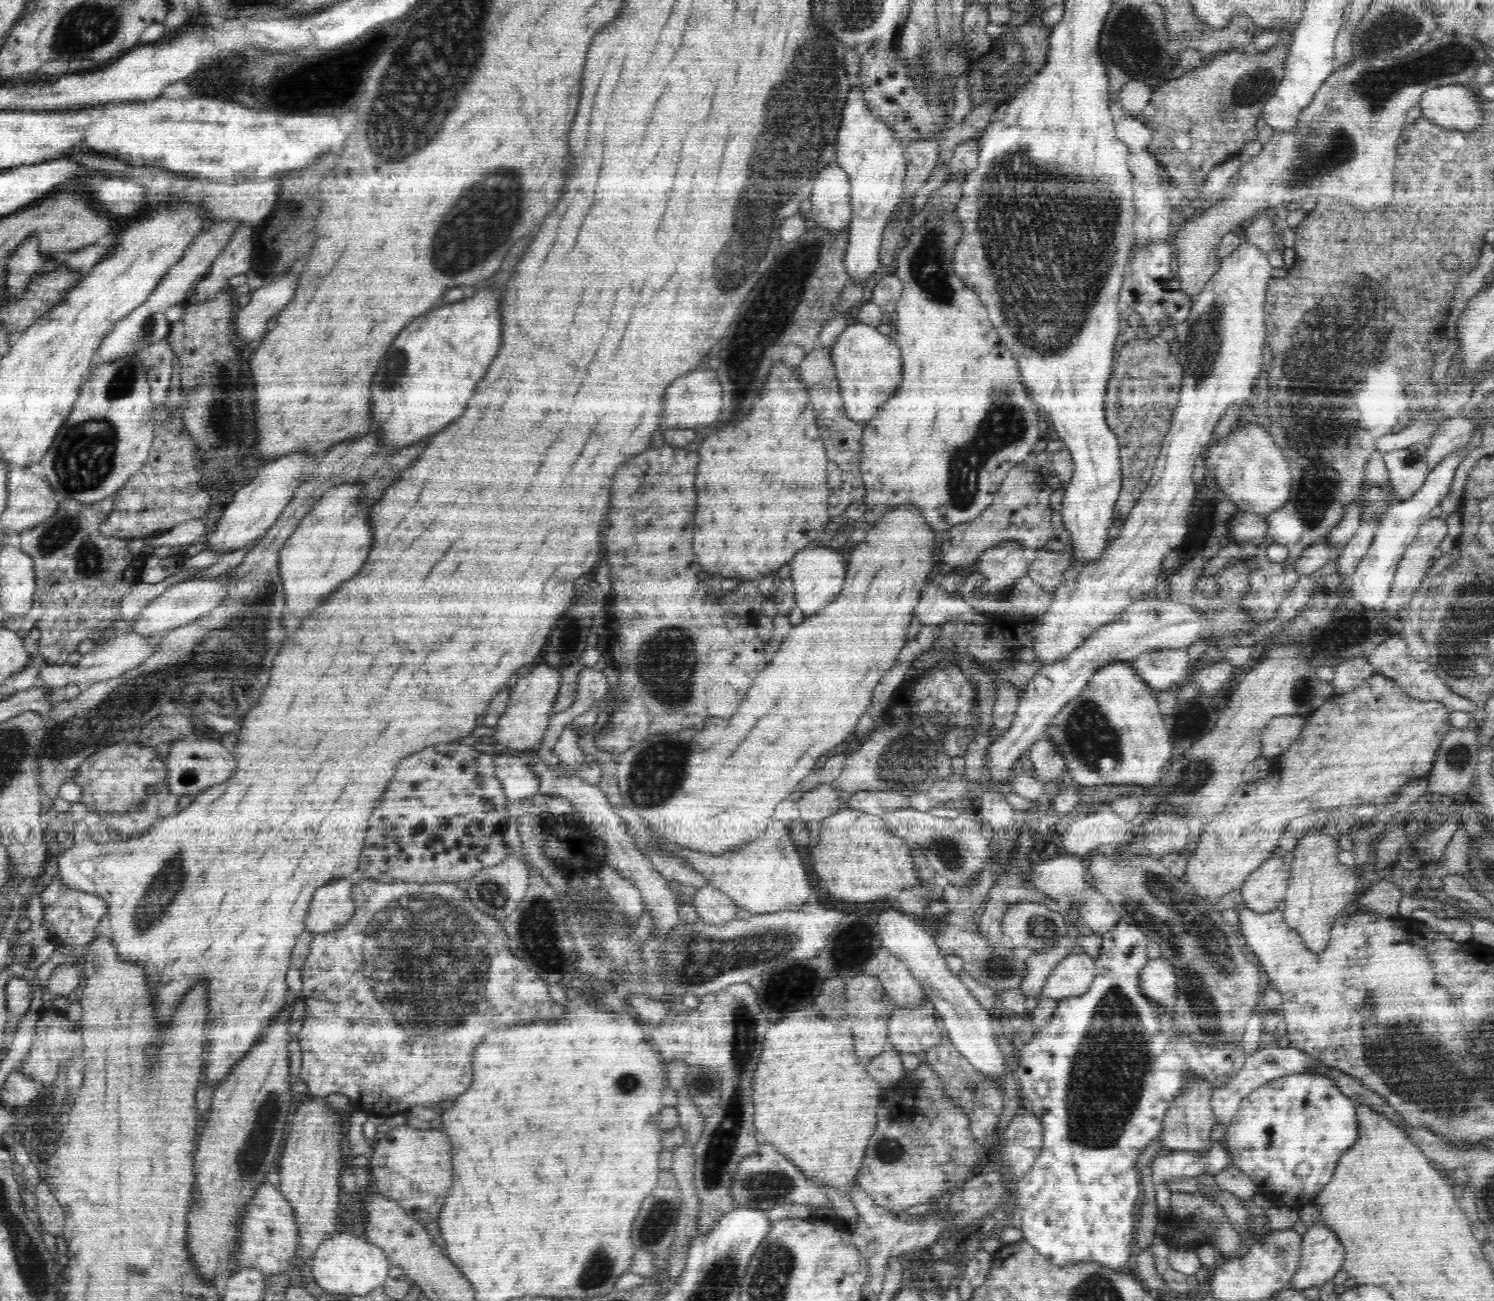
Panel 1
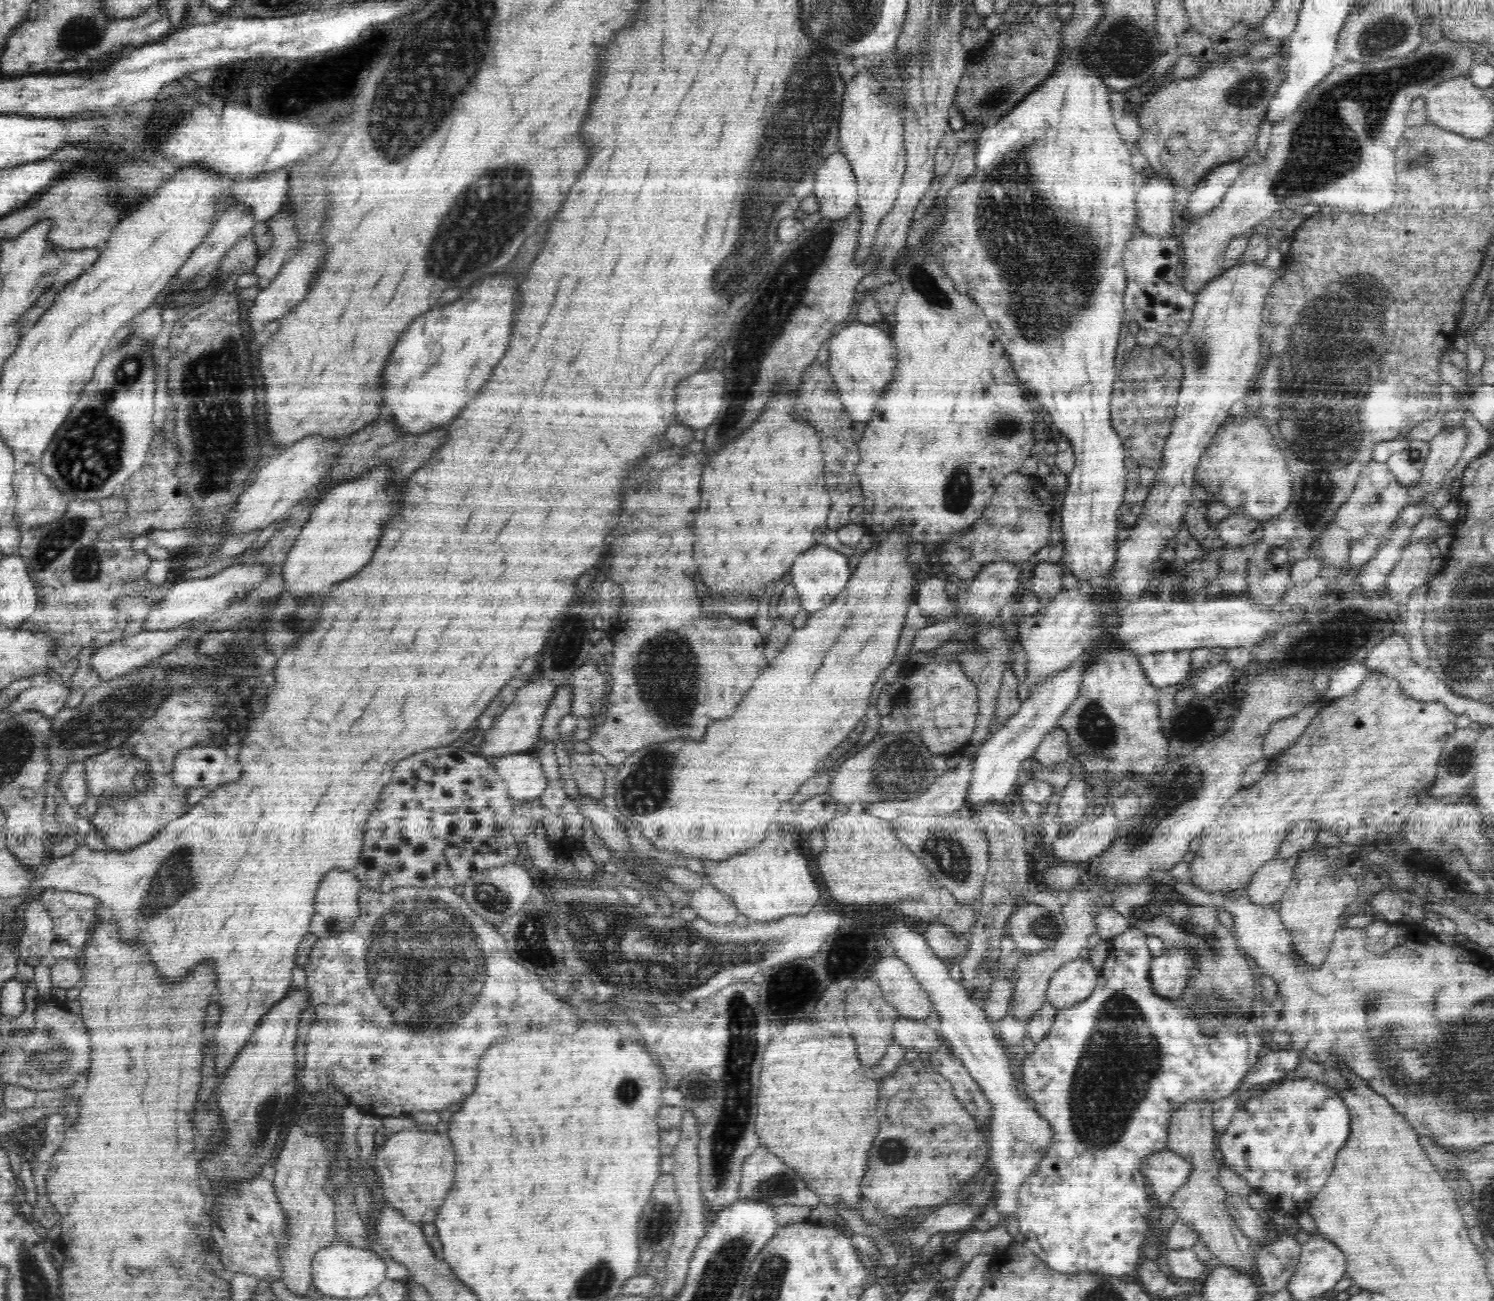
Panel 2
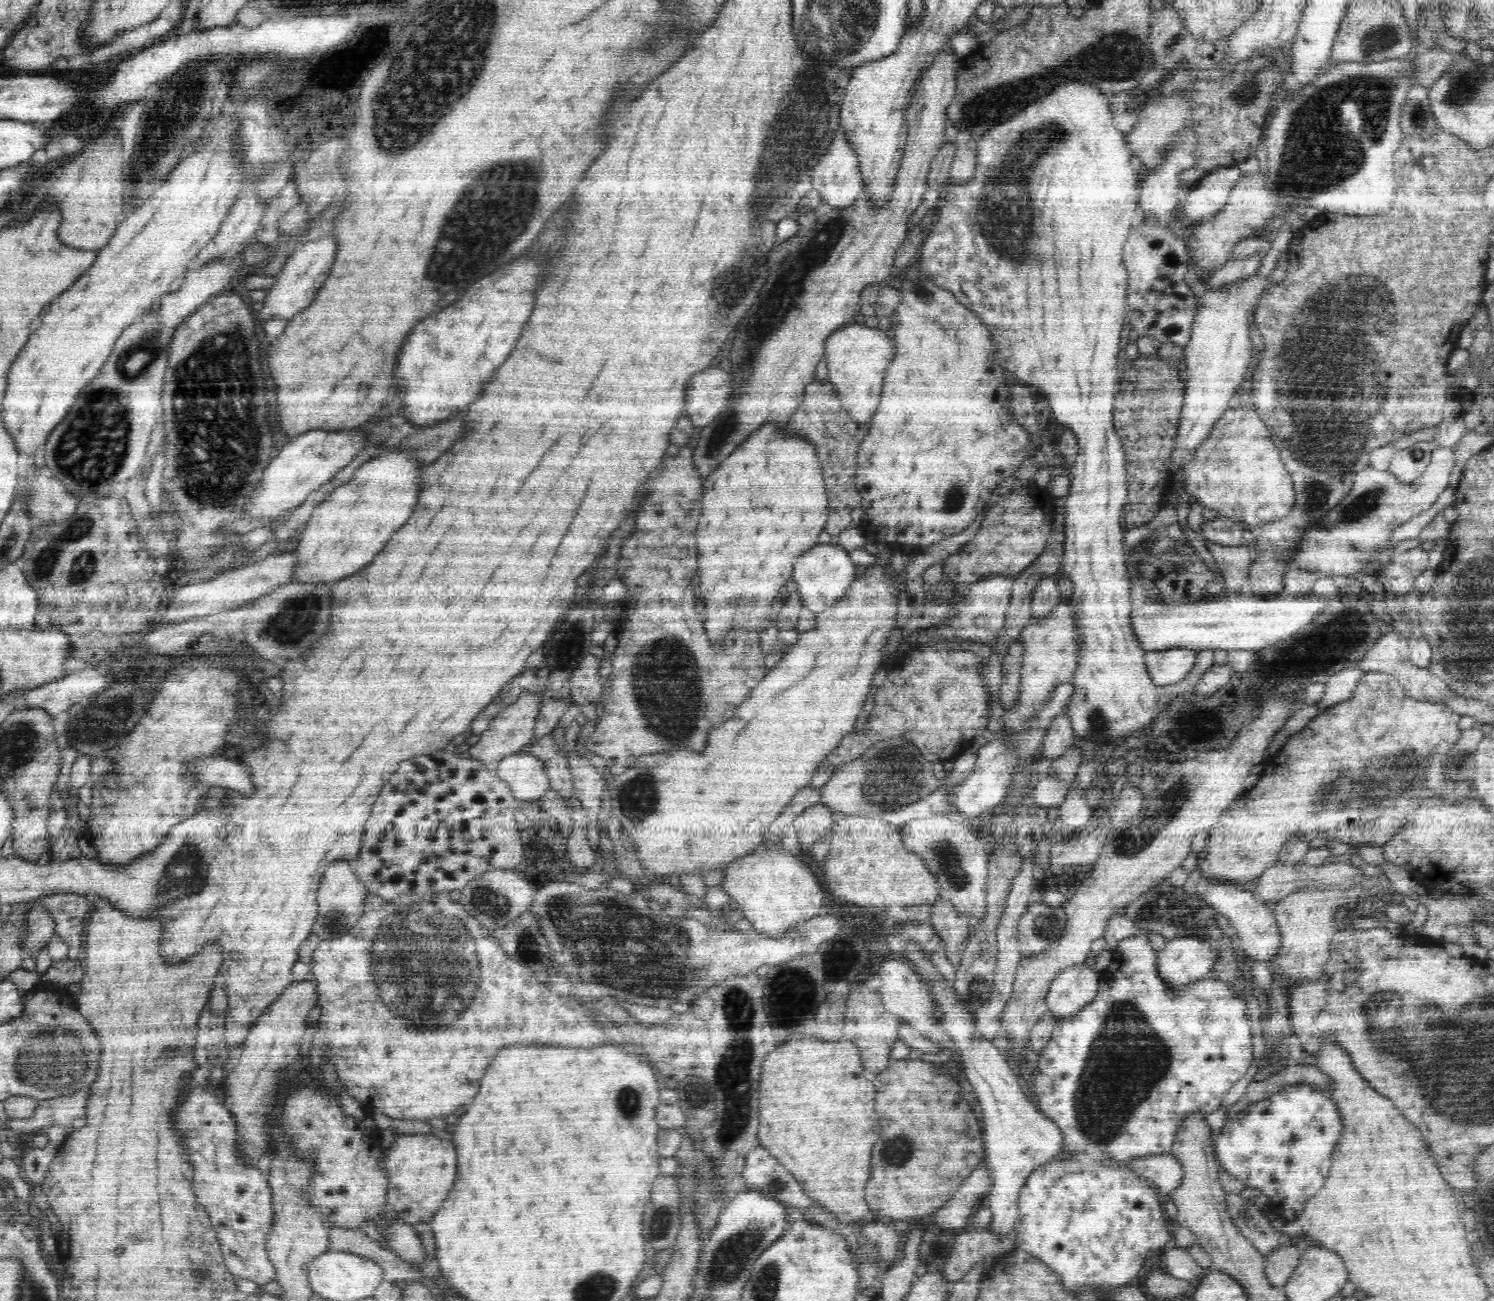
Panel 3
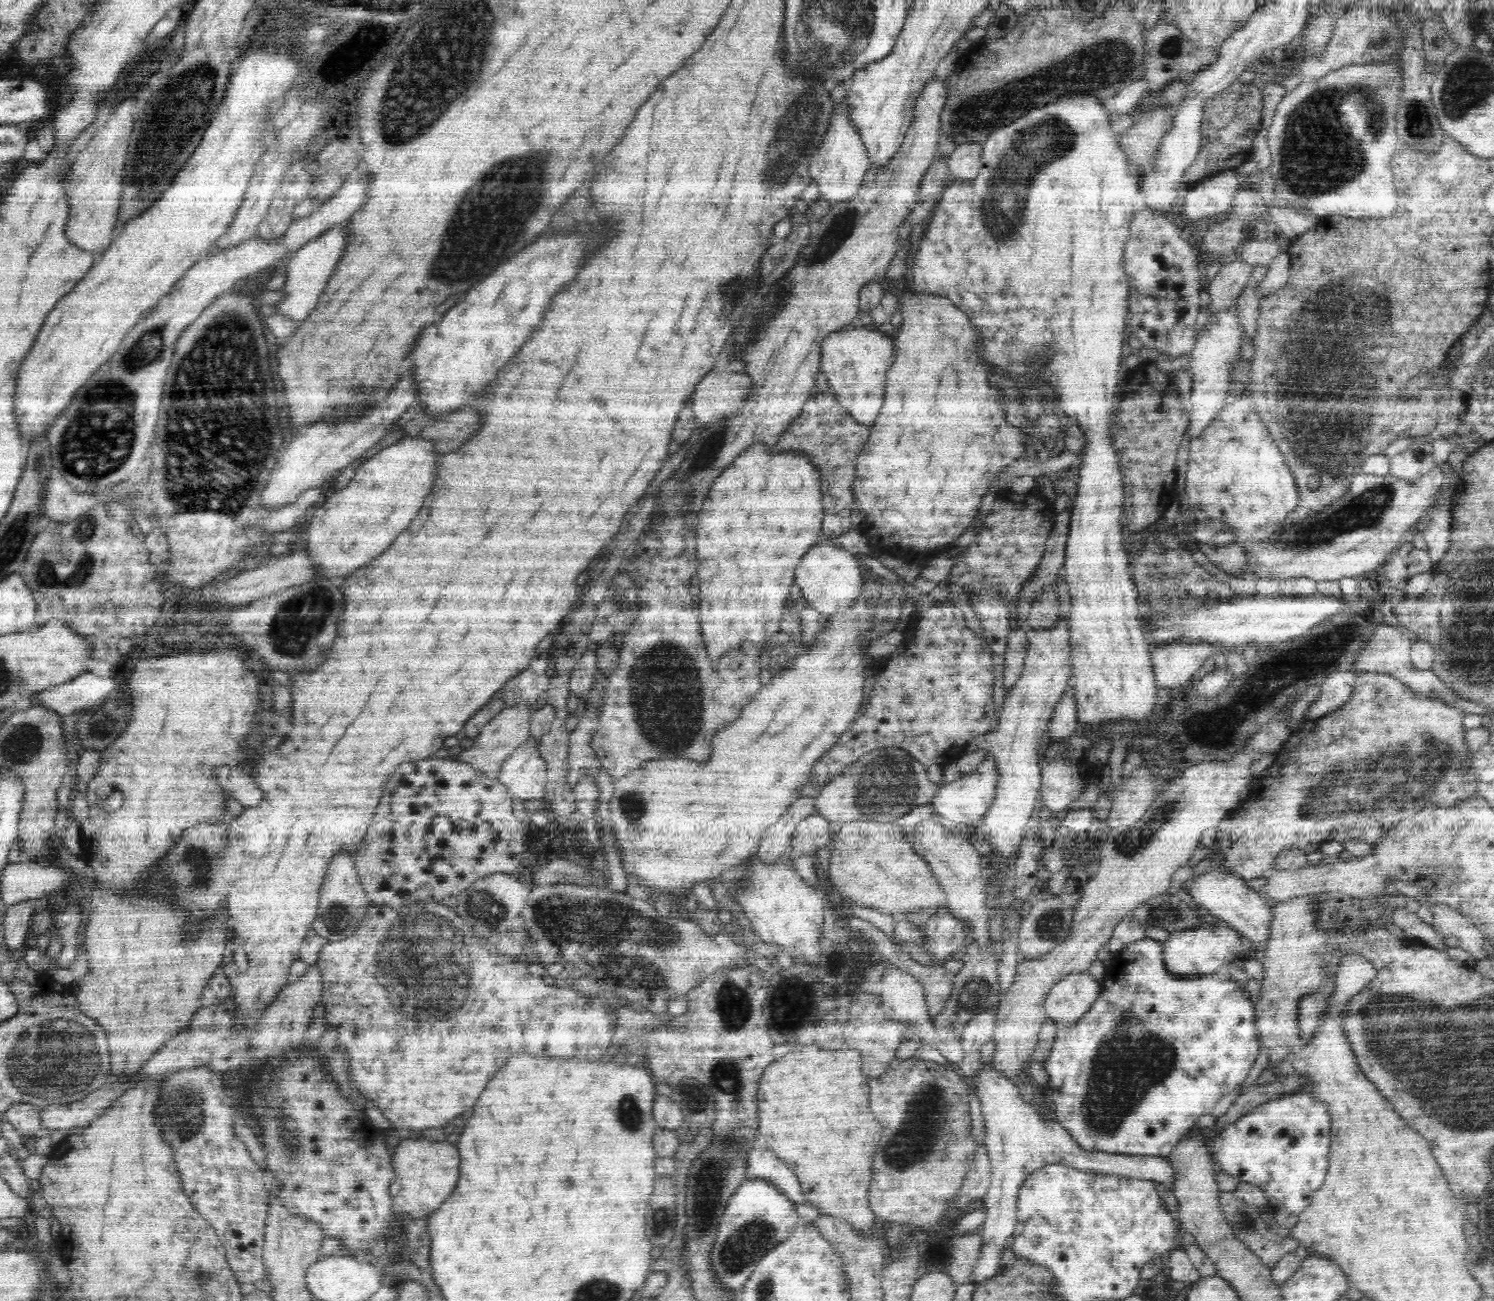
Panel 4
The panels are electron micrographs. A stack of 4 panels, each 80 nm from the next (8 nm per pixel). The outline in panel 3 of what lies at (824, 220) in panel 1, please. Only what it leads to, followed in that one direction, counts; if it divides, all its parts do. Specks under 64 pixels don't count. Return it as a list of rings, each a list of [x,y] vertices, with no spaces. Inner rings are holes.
[[[840,128],[832,137],[829,148],[818,159],[811,170],[811,184],[821,195],[822,201],[830,204],[833,209],[841,209],[854,204],[856,197],[863,191],[864,182],[858,155],[854,153],[854,147],[850,145],[844,129]]]

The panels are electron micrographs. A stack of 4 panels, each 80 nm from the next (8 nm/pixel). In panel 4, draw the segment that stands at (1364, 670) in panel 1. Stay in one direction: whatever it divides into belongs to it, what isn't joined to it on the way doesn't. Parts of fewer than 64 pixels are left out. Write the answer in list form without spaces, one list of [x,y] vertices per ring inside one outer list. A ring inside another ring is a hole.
[[[1340,671],[1328,674],[1319,688],[1317,699],[1305,712],[1303,720],[1314,720],[1330,714],[1342,706],[1352,694],[1359,672]]]

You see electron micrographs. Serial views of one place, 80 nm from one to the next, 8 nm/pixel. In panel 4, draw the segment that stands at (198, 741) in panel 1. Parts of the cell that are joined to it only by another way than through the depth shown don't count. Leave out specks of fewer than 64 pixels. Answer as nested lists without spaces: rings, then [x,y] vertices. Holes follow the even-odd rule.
[[[220,766],[216,770],[216,778],[220,782],[220,786],[242,806],[250,808],[250,806],[258,806],[264,798],[262,790],[258,788],[258,784],[252,780],[252,776],[242,774],[240,768],[226,768],[226,766]]]

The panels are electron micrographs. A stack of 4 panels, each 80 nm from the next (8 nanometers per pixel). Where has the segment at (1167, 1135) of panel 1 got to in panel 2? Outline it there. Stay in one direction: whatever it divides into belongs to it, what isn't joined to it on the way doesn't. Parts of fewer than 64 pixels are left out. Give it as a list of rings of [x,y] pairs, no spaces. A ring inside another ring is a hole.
[[[1198,1100],[1185,1103],[1178,1111],[1172,1112],[1168,1122],[1169,1142],[1166,1148],[1183,1156],[1191,1164],[1191,1171],[1185,1183],[1172,1195],[1169,1205],[1174,1208],[1177,1220],[1197,1232],[1200,1242],[1204,1242],[1222,1266],[1237,1268],[1242,1274],[1252,1274],[1256,1272],[1256,1248],[1238,1228],[1226,1208],[1224,1200],[1228,1193],[1218,1180],[1222,1164],[1216,1151],[1218,1133],[1212,1119],[1212,1103]]]

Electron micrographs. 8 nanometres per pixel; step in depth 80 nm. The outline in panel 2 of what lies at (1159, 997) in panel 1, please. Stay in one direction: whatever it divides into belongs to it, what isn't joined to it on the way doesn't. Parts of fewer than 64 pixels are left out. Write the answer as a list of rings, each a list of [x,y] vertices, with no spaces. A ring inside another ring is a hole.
[[[1186,947],[1164,949],[1162,955],[1150,962],[1150,985],[1167,1000],[1179,1001],[1188,988],[1190,978],[1196,974],[1194,951]]]

